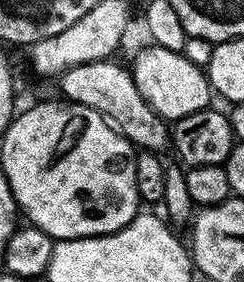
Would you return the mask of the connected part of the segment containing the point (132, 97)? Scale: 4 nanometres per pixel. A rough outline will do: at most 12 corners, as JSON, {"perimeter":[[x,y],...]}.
{"perimeter":[[82,63],[59,74],[74,105],[98,111],[133,146],[163,154],[165,118],[127,64]]}

